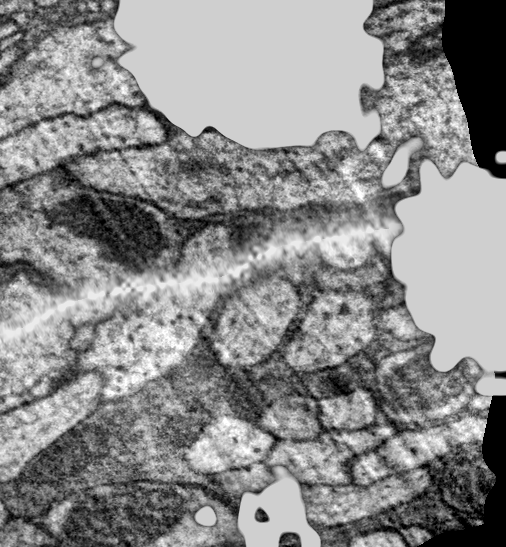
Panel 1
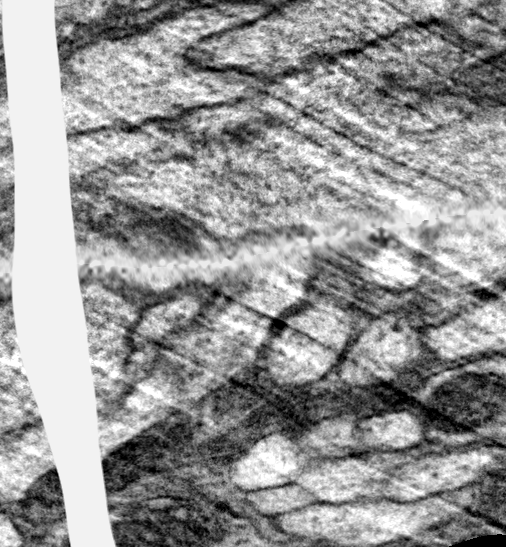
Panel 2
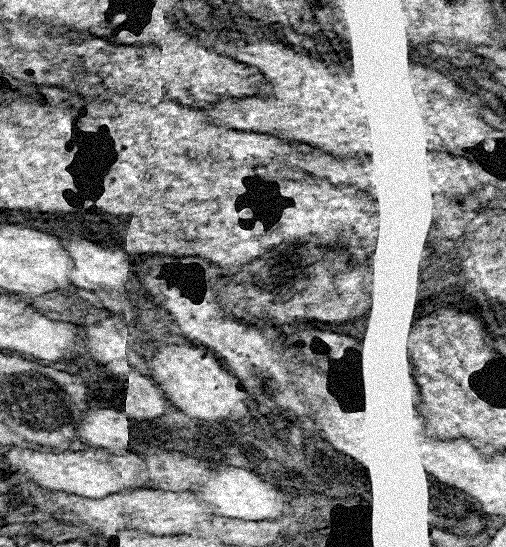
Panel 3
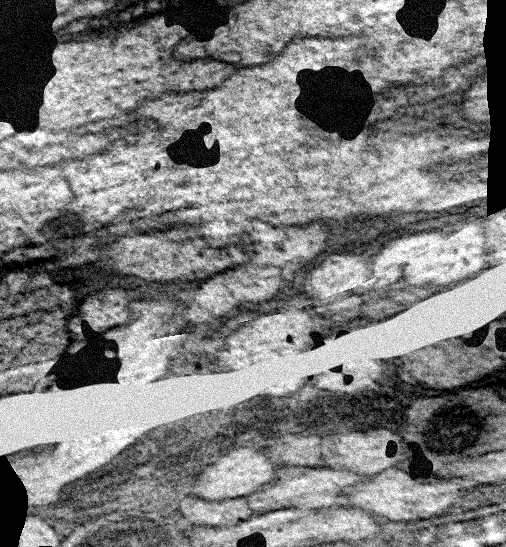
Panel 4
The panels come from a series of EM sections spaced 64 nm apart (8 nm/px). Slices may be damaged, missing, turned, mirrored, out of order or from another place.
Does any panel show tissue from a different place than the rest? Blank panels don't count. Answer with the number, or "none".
none

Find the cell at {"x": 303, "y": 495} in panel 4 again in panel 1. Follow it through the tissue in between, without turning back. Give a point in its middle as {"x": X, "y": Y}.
{"x": 323, "y": 461}

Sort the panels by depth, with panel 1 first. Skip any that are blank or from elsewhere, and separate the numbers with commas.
1, 2, 3, 4

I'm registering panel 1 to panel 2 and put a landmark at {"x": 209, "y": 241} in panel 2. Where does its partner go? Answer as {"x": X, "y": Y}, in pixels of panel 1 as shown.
{"x": 168, "y": 224}

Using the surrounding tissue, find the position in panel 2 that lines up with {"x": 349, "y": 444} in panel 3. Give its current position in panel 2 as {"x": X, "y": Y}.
{"x": 151, "y": 416}

